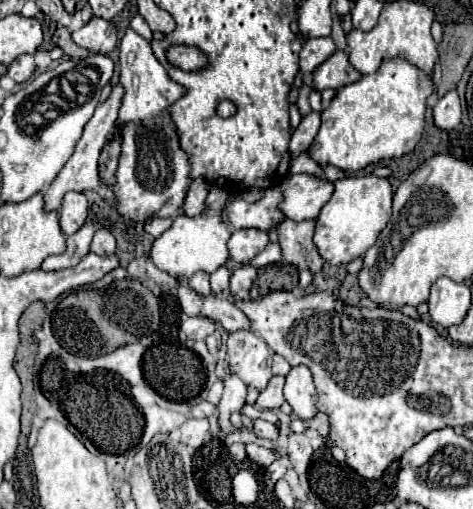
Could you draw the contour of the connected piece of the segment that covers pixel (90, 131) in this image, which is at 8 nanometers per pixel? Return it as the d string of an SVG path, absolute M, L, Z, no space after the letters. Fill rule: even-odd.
M117 84L117 86L113 86L113 92L111 92L111 96L107 98L107 102L103 102L101 106L97 106L95 114L93 114L91 120L85 124L83 136L81 136L81 140L77 142L73 156L67 160L67 164L61 168L61 172L57 174L57 178L51 182L49 190L45 192L45 208L47 208L47 210L57 210L57 208L61 206L61 200L63 200L65 192L69 192L69 190L79 190L79 188L95 190L95 192L99 192L111 206L115 204L113 192L99 182L99 174L95 174L95 166L97 166L97 162L99 162L99 154L101 154L101 150L103 150L109 134L111 134L113 128L115 128L115 120L117 120L117 112L119 112L119 106L121 106L121 98L123 98L123 88L121 88L121 84Z

